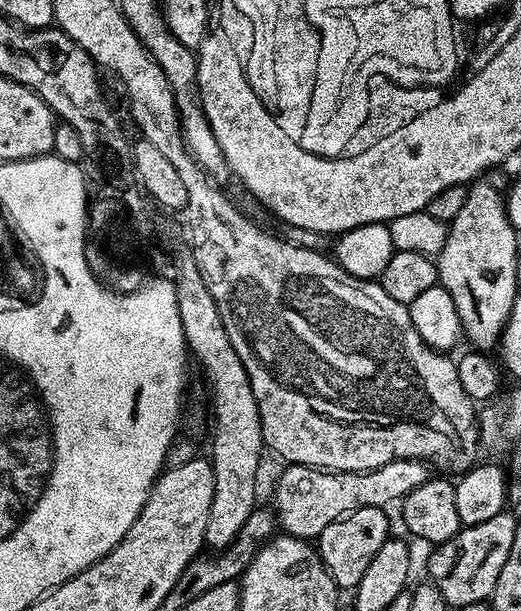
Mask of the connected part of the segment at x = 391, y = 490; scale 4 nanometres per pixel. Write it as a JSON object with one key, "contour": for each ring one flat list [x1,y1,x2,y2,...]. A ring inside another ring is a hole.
{"contour":[[391,461,364,473,338,473,315,469,312,465,283,466,276,490,272,493,271,508,279,528,289,537,316,539,323,529,340,517,362,507,388,507,391,501,403,502,407,493,429,480,429,466,423,461]]}

